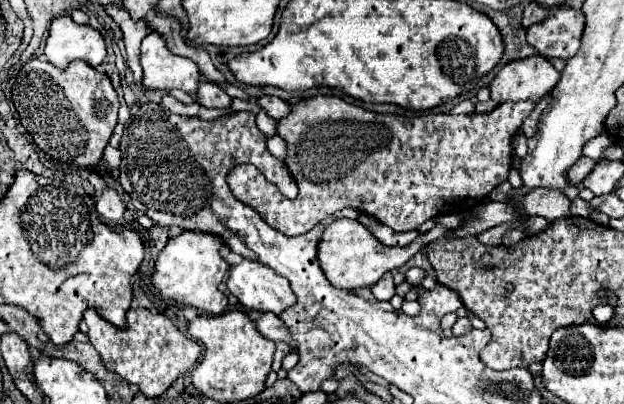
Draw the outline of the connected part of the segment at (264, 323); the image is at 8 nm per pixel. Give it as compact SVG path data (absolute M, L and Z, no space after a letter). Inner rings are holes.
M263 312L257 320L255 320L255 326L259 328L259 334L267 340L283 340L283 342L289 342L293 344L291 340L291 334L289 330L285 328L285 324L271 312Z

